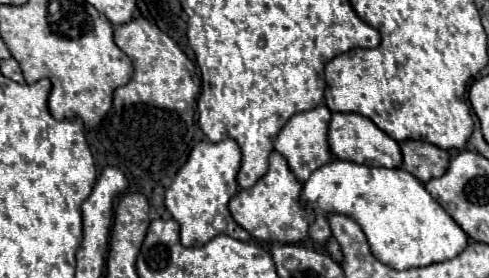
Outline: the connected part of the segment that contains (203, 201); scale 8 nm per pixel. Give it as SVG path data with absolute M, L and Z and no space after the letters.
M223 139L221 143L201 141L193 147L185 167L175 175L171 187L165 192L165 207L173 215L173 219L181 225L181 245L183 247L201 247L209 243L219 231L211 225L213 217L221 213L227 219L225 235L249 241L251 235L239 227L229 213L229 199L237 193L237 171L241 165L241 149L233 139Z

